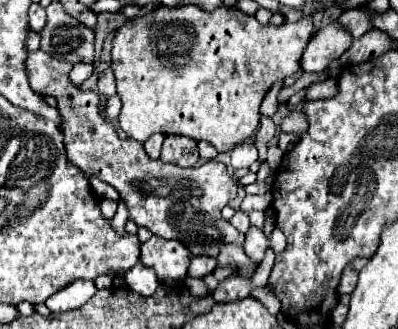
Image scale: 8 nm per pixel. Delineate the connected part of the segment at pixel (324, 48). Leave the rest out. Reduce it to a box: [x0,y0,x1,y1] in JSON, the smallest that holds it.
[300,21,350,73]

